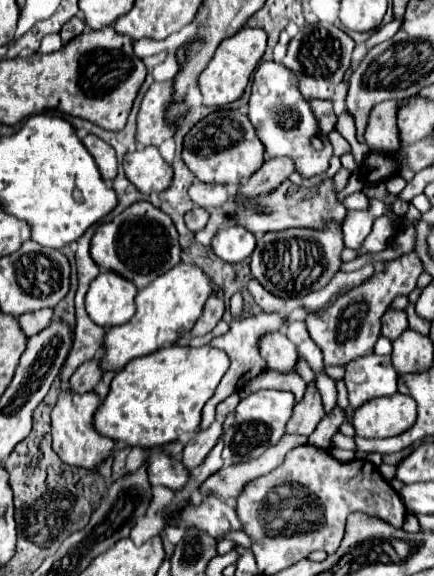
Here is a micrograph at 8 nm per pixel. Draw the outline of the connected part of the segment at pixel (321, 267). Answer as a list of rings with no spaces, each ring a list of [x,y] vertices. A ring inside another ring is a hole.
[[[294,228],[286,232],[268,232],[256,244],[254,254],[250,256],[252,276],[274,296],[290,298],[304,296],[310,290],[324,288],[330,278],[340,268],[342,252],[342,230],[326,228],[326,232],[310,232],[306,228]]]

